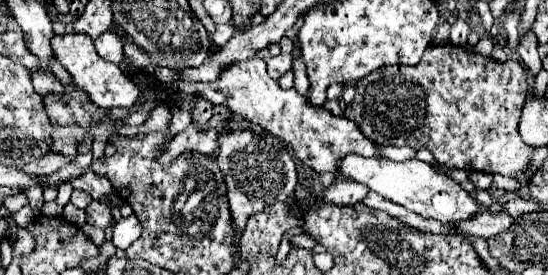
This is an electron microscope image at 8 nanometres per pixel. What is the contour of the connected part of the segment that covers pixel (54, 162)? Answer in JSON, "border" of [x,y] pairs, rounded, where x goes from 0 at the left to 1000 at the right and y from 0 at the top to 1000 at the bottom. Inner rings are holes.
{"border":[[[84,560],[69,575],[69,589],[55,589],[55,604],[40,604],[44,633],[62,633],[62,640],[84,640],[102,625],[109,604],[124,596],[128,575],[117,575],[113,560]]]}

